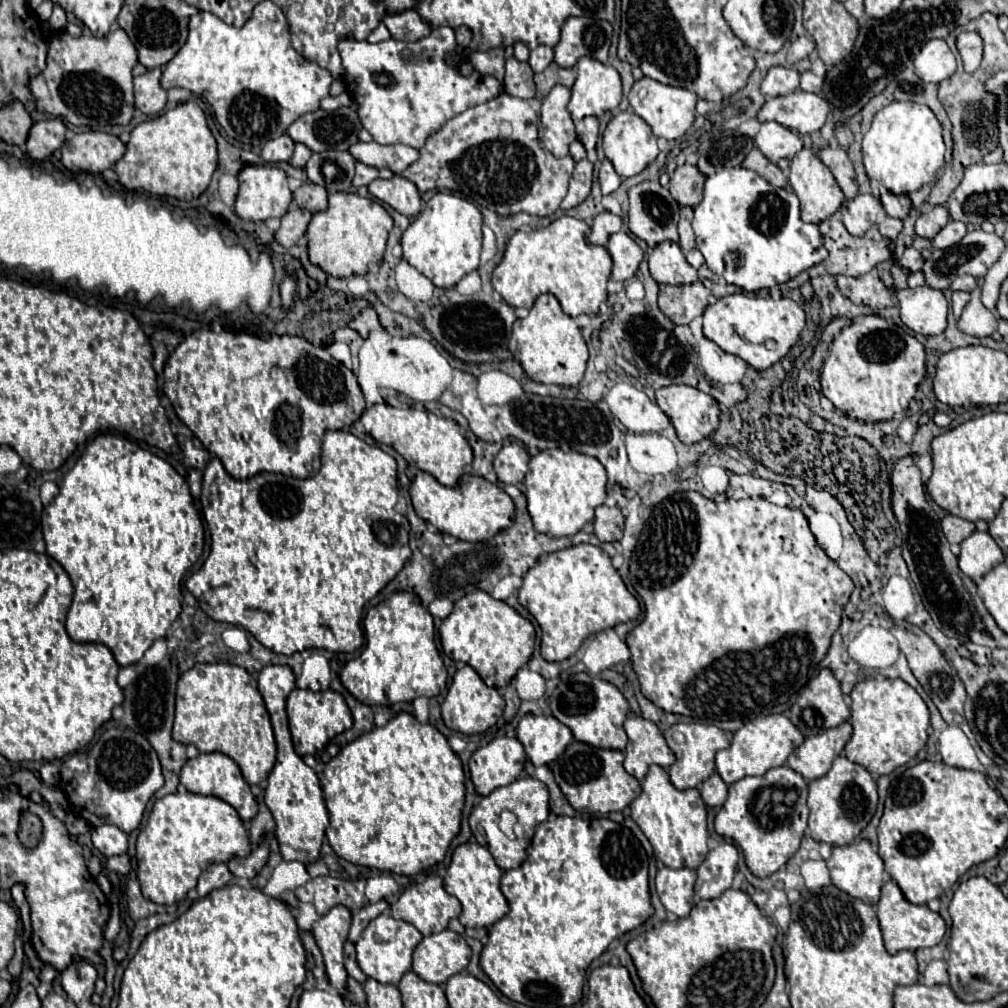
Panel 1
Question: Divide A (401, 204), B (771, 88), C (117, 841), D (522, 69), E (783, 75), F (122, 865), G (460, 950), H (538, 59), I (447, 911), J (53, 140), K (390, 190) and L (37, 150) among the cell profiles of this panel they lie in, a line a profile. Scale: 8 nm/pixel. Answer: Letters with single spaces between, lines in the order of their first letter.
A K
B E
C
D
F
G
H
I
J L

